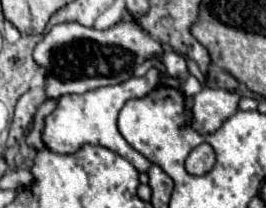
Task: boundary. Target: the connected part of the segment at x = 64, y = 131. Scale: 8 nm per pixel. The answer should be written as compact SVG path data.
M151 68L145 76L141 78L129 78L117 86L105 86L97 90L89 90L85 94L67 94L59 100L57 108L45 118L45 130L43 130L43 142L49 150L55 154L75 154L81 150L83 144L93 144L93 146L103 146L109 148L111 152L127 158L139 172L147 172L151 162L133 150L125 138L117 130L117 114L121 112L121 106L125 106L127 100L131 98L143 98L155 86L159 84L159 72L157 68Z

